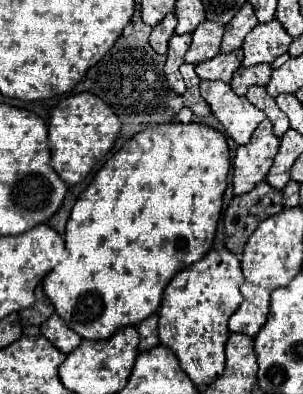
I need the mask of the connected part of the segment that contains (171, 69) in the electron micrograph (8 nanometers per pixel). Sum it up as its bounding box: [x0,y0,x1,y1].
[164,33,192,95]

